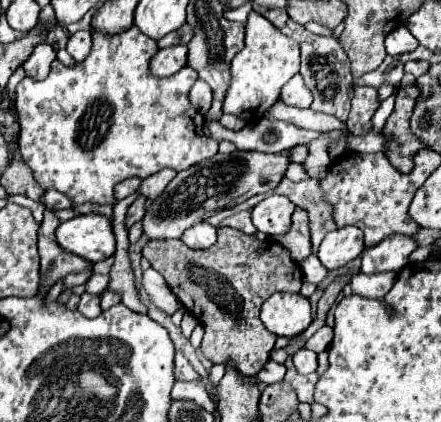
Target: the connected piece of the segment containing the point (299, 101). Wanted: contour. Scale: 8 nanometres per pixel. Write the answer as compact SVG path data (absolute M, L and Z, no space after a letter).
M294 74L294 78L290 78L290 82L286 82L286 86L282 88L280 100L284 104L304 108L312 104L312 92L304 86L304 80L300 78L300 74Z

